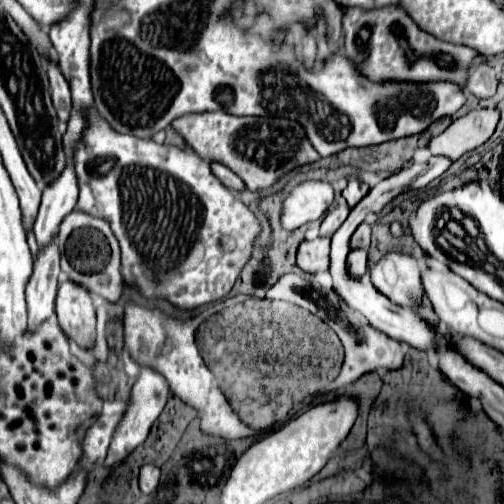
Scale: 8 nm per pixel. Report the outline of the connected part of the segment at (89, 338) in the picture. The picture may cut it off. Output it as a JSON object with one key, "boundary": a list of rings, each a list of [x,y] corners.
{"boundary":[[[63,282],[57,292],[57,318],[65,336],[81,348],[95,346],[95,308],[85,288],[75,282]]]}

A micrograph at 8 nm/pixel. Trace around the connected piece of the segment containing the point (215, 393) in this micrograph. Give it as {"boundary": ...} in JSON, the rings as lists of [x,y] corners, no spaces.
{"boundary":[[[127,304],[125,308],[125,332],[123,332],[123,344],[129,352],[129,356],[141,364],[149,366],[155,372],[159,372],[171,386],[171,390],[183,398],[183,402],[191,404],[199,416],[201,416],[201,428],[207,434],[217,434],[223,438],[243,438],[251,436],[253,430],[239,420],[239,416],[233,412],[231,404],[227,402],[227,396],[217,384],[217,378],[207,370],[197,344],[195,344],[195,330],[203,322],[205,314],[193,318],[193,320],[173,320],[165,318],[159,310],[149,310],[137,304]]]}

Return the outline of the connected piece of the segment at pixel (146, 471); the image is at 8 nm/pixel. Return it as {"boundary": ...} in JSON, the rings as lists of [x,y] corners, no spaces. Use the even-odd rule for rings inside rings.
{"boundary":[[[155,464],[141,466],[139,472],[139,488],[143,494],[151,494],[159,484],[159,468]]]}

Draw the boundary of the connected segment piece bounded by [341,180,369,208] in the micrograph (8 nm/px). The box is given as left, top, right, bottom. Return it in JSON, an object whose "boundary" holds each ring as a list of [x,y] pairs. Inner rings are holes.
{"boundary":[[[351,180],[341,194],[343,194],[343,198],[347,200],[347,206],[353,208],[355,204],[359,204],[359,200],[361,200],[367,192],[369,192],[369,186],[367,186],[367,184],[357,182],[357,180]]]}

